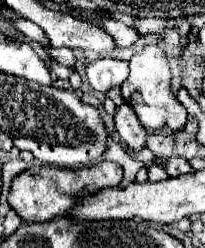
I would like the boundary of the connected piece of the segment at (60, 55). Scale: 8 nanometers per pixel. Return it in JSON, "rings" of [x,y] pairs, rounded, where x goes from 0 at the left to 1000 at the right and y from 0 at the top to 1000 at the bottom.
{"rings":[[[249,194],[249,226],[278,242],[278,250],[298,250],[307,266],[327,266],[327,274],[346,274],[346,282],[366,282],[366,266],[376,266],[376,234],[366,234],[366,218],[356,218],[356,202],[346,194]]]}

